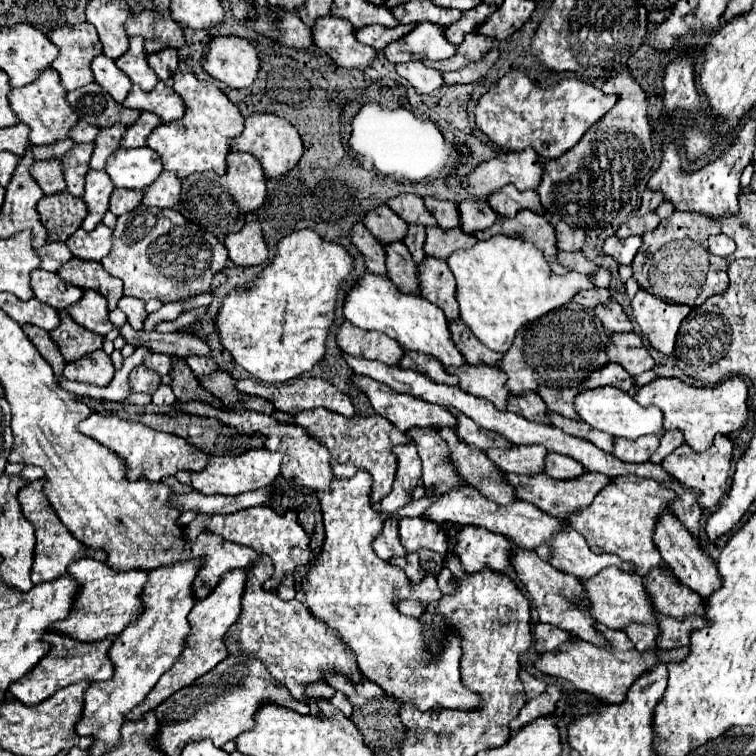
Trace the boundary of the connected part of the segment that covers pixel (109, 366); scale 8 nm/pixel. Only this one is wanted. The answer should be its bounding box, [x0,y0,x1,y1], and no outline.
[64,350,114,386]

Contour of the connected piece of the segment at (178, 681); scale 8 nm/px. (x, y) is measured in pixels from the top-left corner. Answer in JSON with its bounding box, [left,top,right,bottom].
[128,568,248,720]

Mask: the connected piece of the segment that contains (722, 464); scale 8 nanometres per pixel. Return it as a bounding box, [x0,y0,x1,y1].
[662,434,734,508]

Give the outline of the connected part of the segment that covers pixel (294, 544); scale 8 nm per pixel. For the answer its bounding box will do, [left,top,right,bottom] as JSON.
[206,506,312,590]

